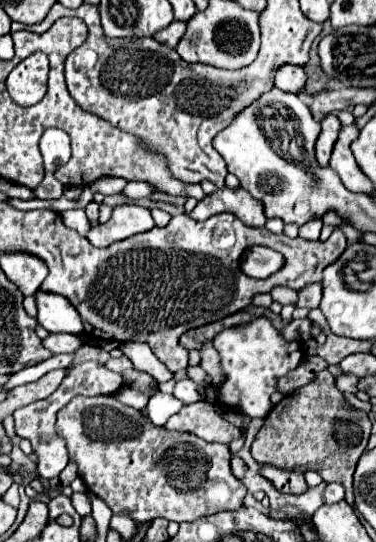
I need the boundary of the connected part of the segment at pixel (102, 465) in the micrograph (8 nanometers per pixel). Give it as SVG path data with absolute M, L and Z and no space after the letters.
M73 397L59 413L57 413L57 435L65 439L67 451L69 451L69 461L75 461L79 467L79 475L87 489L103 499L113 513L117 515L129 515L137 523L149 523L157 517L169 519L169 521L195 521L203 515L217 513L217 511L207 511L205 499L201 485L197 485L199 477L211 473L211 479L223 479L231 485L233 489L233 499L227 509L237 511L243 507L247 487L231 473L231 451L227 445L221 443L207 443L205 439L191 435L191 433L179 433L179 431L165 431L161 427L153 427L147 423L141 413L133 407L127 407L119 403L113 397Z

